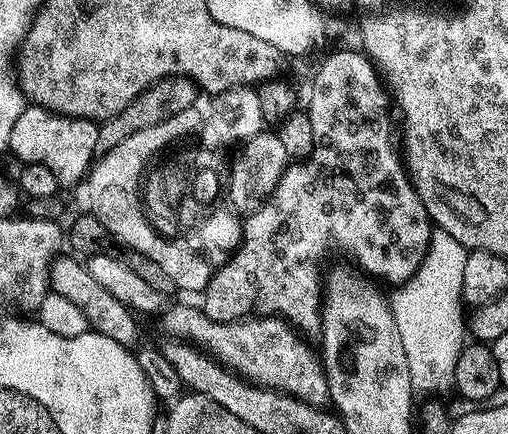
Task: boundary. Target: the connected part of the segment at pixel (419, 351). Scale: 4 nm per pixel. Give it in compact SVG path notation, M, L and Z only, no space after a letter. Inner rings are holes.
M432 228L431 242L421 267L417 267L414 276L398 286L392 292L395 294L389 297L391 313L408 359L415 395L425 391L431 391L433 395L451 393L455 384L454 371L465 344L463 284L468 252L464 245L453 239L453 235L449 235L449 231Z

